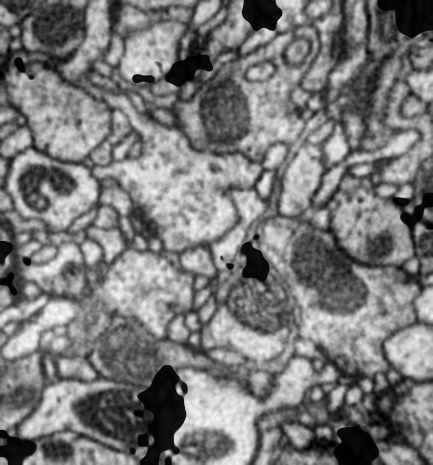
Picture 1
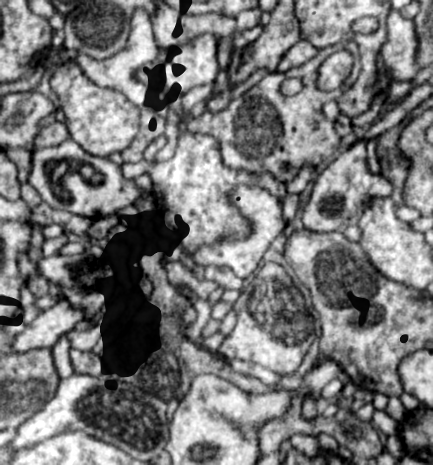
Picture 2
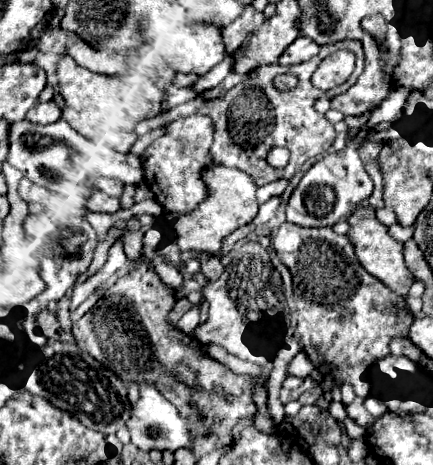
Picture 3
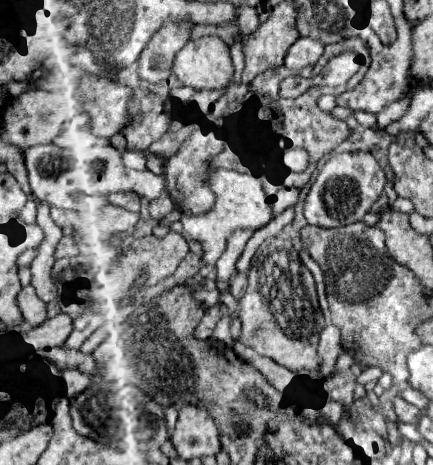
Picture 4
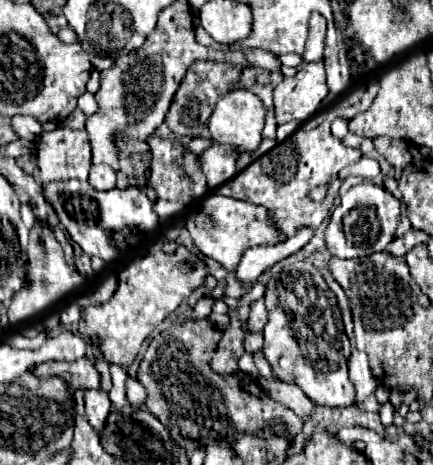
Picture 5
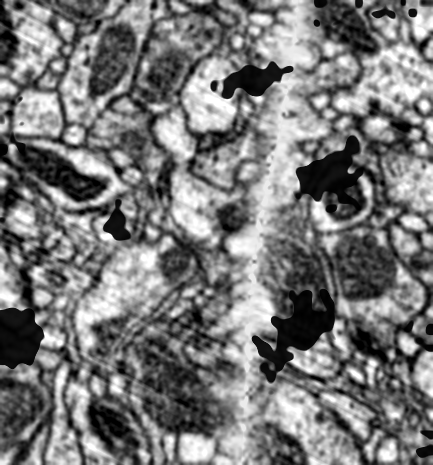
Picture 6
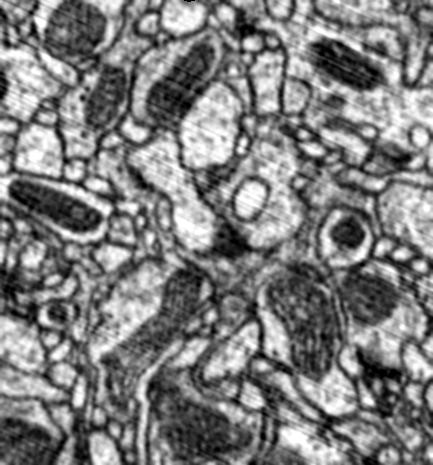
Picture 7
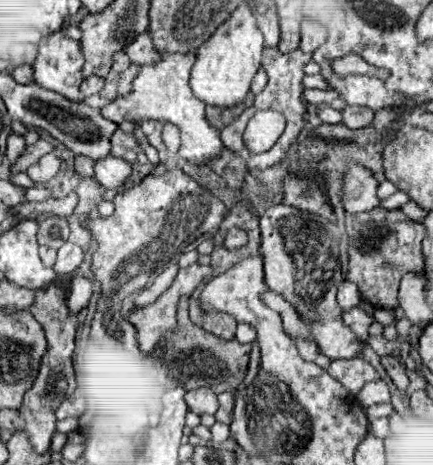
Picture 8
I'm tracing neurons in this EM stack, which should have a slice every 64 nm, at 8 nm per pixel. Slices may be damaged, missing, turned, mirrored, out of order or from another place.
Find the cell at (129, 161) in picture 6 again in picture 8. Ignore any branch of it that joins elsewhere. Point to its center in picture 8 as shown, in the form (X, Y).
(58, 68)

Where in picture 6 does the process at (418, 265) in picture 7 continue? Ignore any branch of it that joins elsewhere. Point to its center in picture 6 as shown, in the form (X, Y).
(428, 238)

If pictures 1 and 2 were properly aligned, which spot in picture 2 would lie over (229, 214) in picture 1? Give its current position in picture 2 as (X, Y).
(256, 224)

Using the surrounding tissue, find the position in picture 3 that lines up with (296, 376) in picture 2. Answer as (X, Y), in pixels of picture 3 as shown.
(263, 366)

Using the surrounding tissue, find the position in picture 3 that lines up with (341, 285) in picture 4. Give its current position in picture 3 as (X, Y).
(313, 288)

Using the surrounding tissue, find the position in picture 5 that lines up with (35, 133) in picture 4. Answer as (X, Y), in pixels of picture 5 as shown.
(63, 171)

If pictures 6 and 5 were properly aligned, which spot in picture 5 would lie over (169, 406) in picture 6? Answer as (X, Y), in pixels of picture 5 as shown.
(194, 425)

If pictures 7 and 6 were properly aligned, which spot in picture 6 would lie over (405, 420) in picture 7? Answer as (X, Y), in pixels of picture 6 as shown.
(391, 390)

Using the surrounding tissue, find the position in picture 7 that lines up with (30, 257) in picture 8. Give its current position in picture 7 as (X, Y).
(31, 343)

